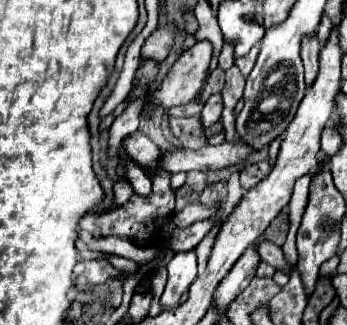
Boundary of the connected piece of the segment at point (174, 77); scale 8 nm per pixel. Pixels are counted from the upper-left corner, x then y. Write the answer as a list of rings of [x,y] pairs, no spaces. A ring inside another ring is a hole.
[[[197,41],[191,49],[183,51],[157,87],[153,103],[175,107],[193,101],[211,73],[211,59],[211,41]]]

